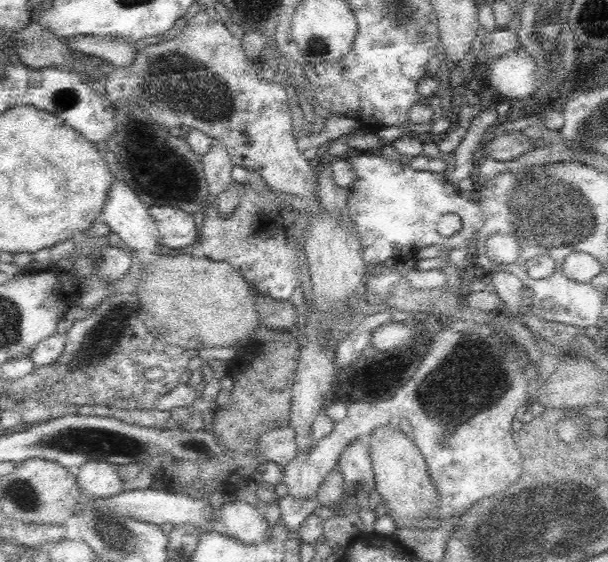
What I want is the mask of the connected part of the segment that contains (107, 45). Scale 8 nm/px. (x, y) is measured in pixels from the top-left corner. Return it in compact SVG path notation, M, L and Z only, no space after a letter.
M75 35L66 39L66 42L76 51L99 57L100 61L107 63L106 67L115 65L115 68L129 67L137 55L135 47L139 47L137 43L91 37L91 35Z

